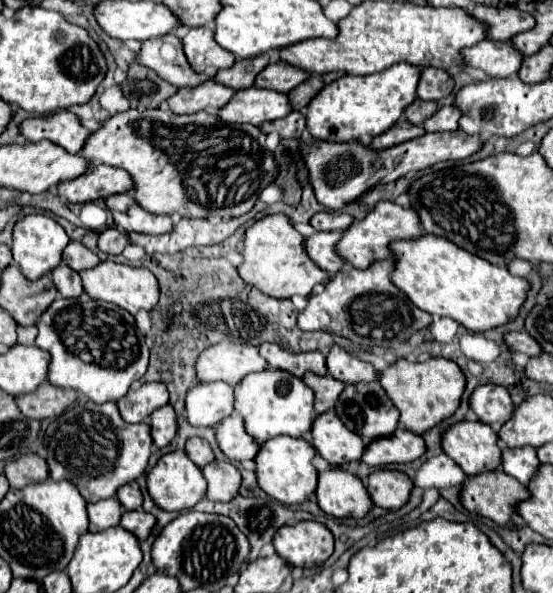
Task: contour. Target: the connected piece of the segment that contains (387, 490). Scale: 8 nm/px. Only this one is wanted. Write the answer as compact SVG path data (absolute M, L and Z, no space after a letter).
M375 470L367 478L367 492L375 506L397 510L409 500L413 482L397 470Z

